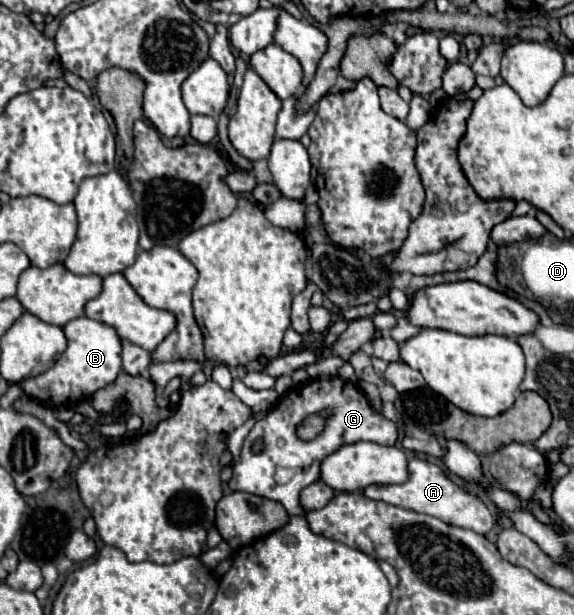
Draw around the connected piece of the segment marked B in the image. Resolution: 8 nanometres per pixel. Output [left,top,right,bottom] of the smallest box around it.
[20,317,122,407]

